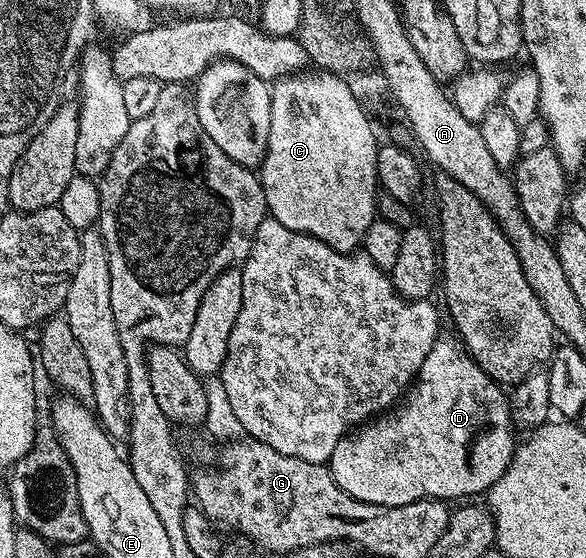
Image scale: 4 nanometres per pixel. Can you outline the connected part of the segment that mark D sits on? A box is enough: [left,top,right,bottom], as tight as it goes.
[330,334,518,506]

